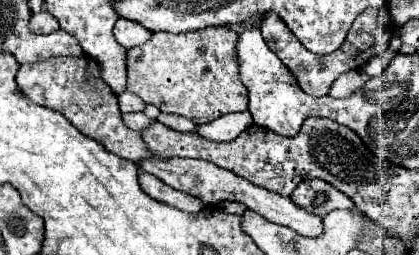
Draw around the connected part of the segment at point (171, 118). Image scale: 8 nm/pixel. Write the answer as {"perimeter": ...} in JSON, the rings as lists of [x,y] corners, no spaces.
{"perimeter":[[[160,114],[158,122],[162,122],[164,126],[168,126],[176,132],[192,132],[196,128],[192,120],[186,120],[184,116],[174,116],[174,114]]]}

